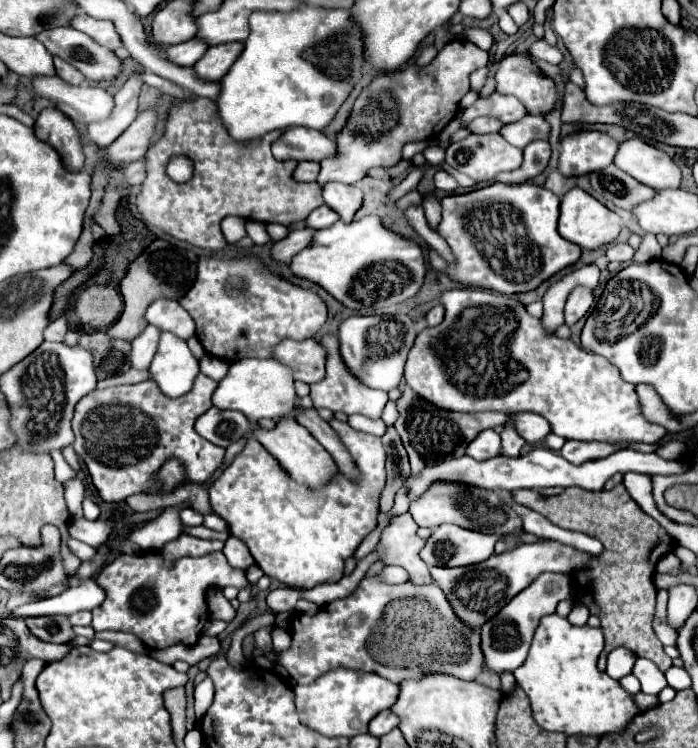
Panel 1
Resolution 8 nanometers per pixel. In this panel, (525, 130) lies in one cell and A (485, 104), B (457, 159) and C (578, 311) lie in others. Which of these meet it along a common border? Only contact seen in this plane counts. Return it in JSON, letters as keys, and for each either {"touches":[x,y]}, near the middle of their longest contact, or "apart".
{"A":{"touches":[516,121]},"B":{"touches":[508,141]},"C":"apart"}

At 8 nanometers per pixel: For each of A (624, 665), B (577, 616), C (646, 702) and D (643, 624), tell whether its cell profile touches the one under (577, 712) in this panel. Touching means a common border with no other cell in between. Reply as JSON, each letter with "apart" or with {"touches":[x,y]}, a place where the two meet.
{"A":{"touches":[610,676]},"B":{"touches":[574,625]},"C":{"touches":[636,703]},"D":{"touches":[601,651]}}

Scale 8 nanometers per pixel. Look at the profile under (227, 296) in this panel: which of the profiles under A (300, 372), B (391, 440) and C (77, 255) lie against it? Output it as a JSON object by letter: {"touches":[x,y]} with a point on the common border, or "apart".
{"A":{"touches":[289,338]},"B":"apart","C":"apart"}

